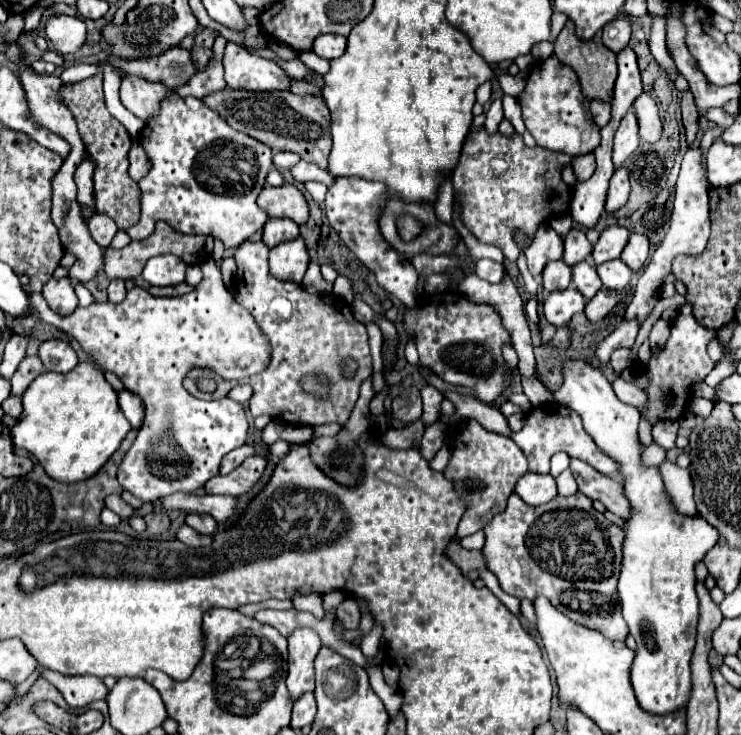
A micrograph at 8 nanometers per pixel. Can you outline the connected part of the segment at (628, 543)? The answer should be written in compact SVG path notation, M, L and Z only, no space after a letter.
M568 360L562 364L564 384L558 392L554 392L554 400L562 406L572 408L584 422L584 430L592 436L596 446L616 460L620 472L618 478L622 482L626 500L630 502L630 516L624 518L624 542L622 542L622 572L618 578L618 596L622 604L624 620L634 636L638 648L632 664L630 680L638 698L638 704L652 714L666 714L688 704L690 694L690 658L696 644L696 624L700 620L700 606L696 596L696 574L694 568L704 560L708 550L718 542L718 532L710 526L702 516L680 516L676 508L672 508L672 500L664 492L664 480L660 476L658 466L646 466L642 462L642 444L638 438L640 412L632 404L618 400L610 382L600 372L600 368L590 366L584 360Z

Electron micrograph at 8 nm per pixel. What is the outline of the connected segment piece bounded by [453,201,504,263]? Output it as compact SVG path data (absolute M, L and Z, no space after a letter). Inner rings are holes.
M454 201L453 210L454 226L466 244L471 256L476 259L486 257L499 263L504 262L503 253L499 248L479 242L476 236L474 236L474 234L464 226L464 224L462 224L462 220L460 220L460 206L458 206L456 201Z

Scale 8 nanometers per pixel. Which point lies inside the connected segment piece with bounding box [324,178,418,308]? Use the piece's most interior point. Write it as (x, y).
(351, 203)

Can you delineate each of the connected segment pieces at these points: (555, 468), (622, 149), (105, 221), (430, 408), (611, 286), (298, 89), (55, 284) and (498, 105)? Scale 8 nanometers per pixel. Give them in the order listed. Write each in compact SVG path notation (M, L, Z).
M558 452L552 456L552 468L550 468L550 474L556 478L560 472L564 472L570 464L570 456L566 452Z
M628 110L614 136L614 152L612 152L614 166L620 166L638 148L638 144L640 144L640 136L638 136L636 114L634 110Z
M94 214L92 220L88 220L88 230L90 230L92 238L98 242L98 246L102 246L102 248L106 248L110 244L110 240L114 238L114 234L118 232L116 224L104 214Z
M426 384L420 390L420 394L422 394L422 402L424 402L424 414L422 414L422 418L424 418L424 424L428 426L428 424L432 424L432 422L438 420L438 408L440 408L440 402L442 402L444 396L442 396L440 390L436 390L430 384Z
M618 258L612 262L604 262L604 264L596 266L596 270L598 270L598 276L602 280L602 286L608 290L614 290L614 292L622 292L632 278L632 270Z
M290 78L290 90L294 90L296 94L320 94L320 88L296 78Z
M70 278L48 280L42 288L42 294L44 294L48 306L60 316L70 316L78 306L78 298L74 294L74 286L72 286Z
M494 100L486 112L486 122L484 122L484 128L492 134L492 132L498 132L498 124L504 120L504 114L502 114L502 100Z

